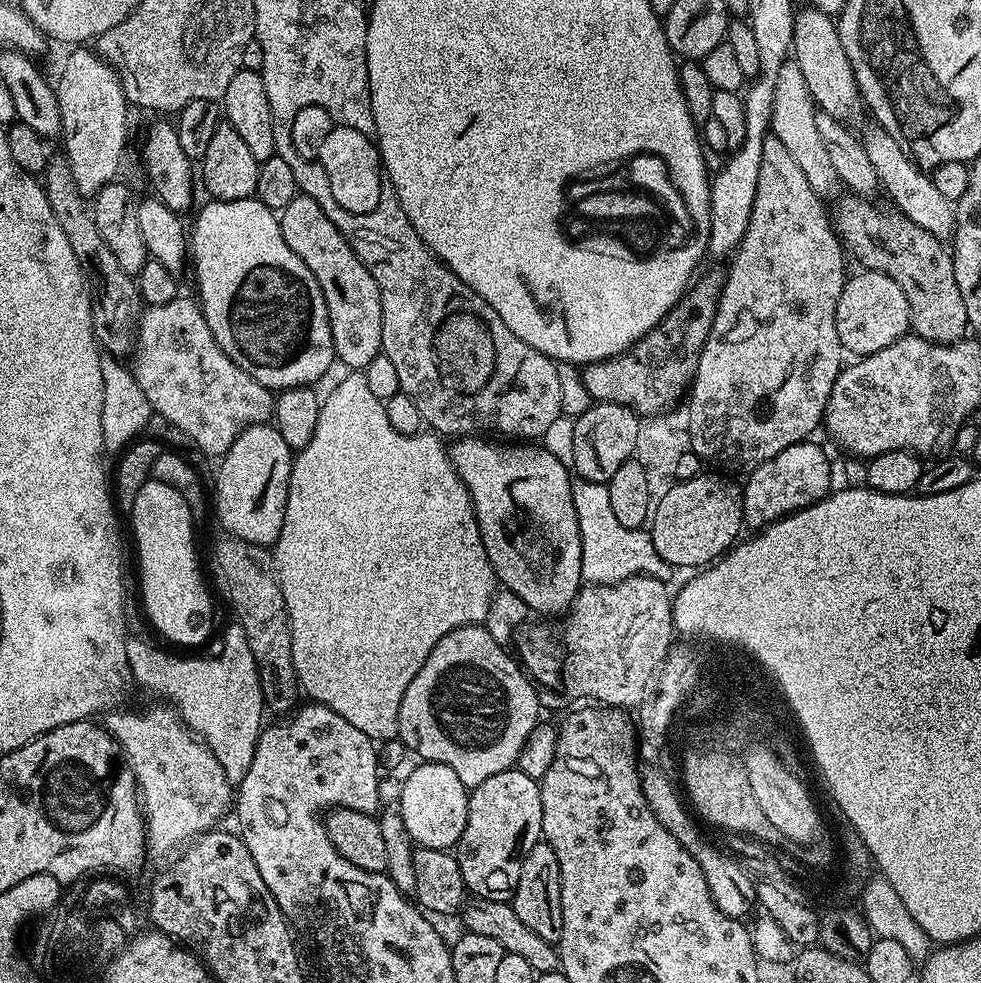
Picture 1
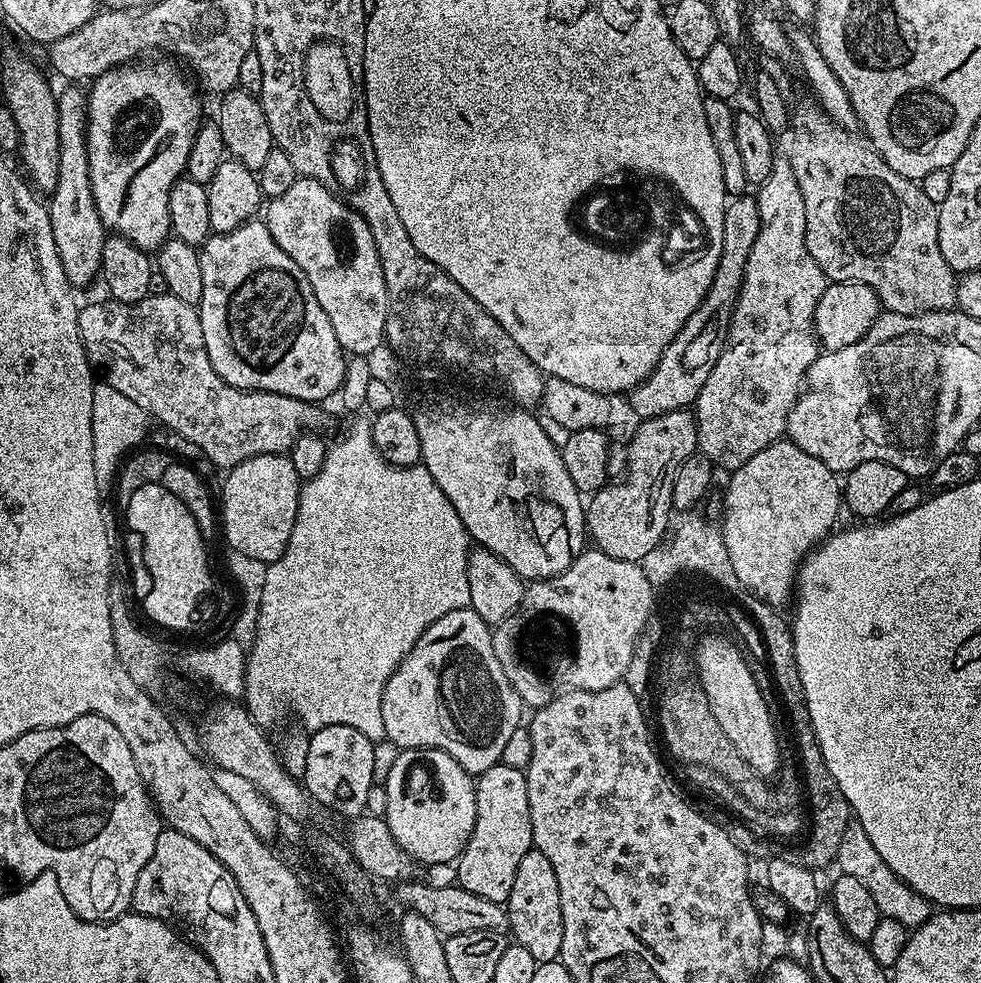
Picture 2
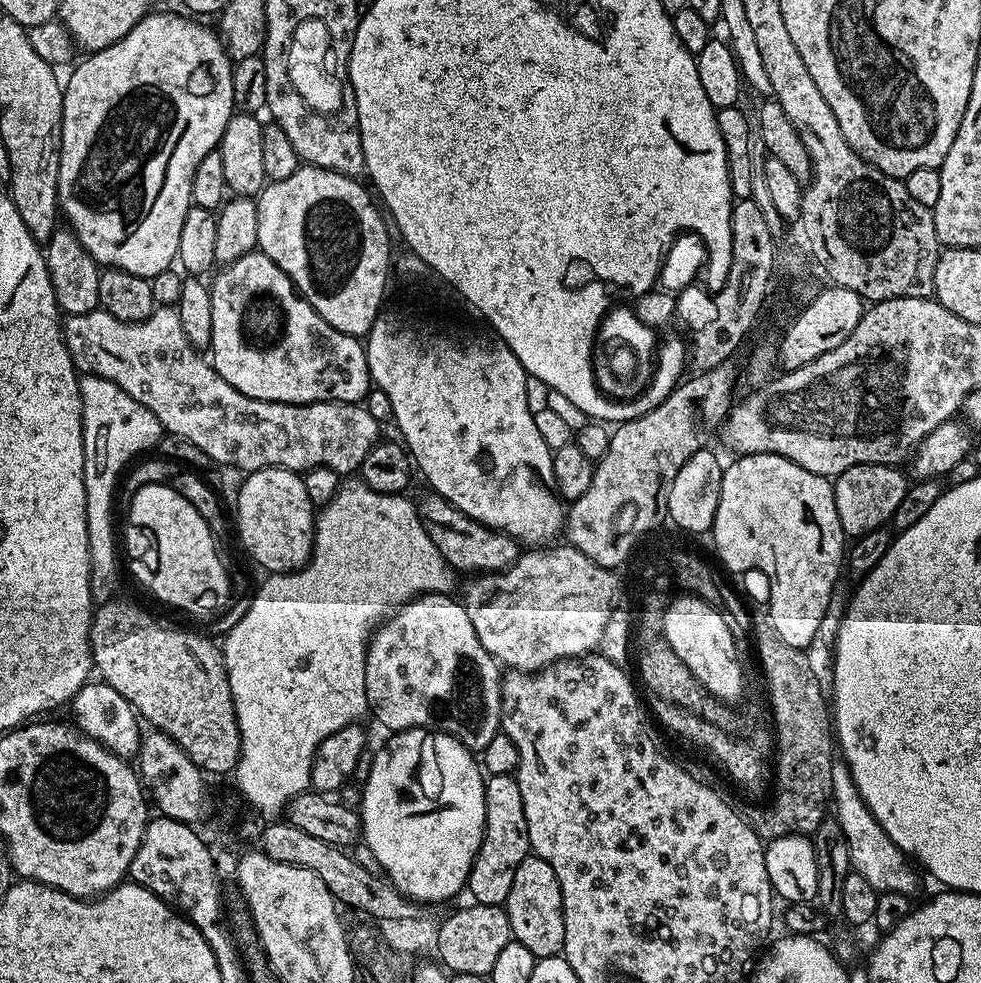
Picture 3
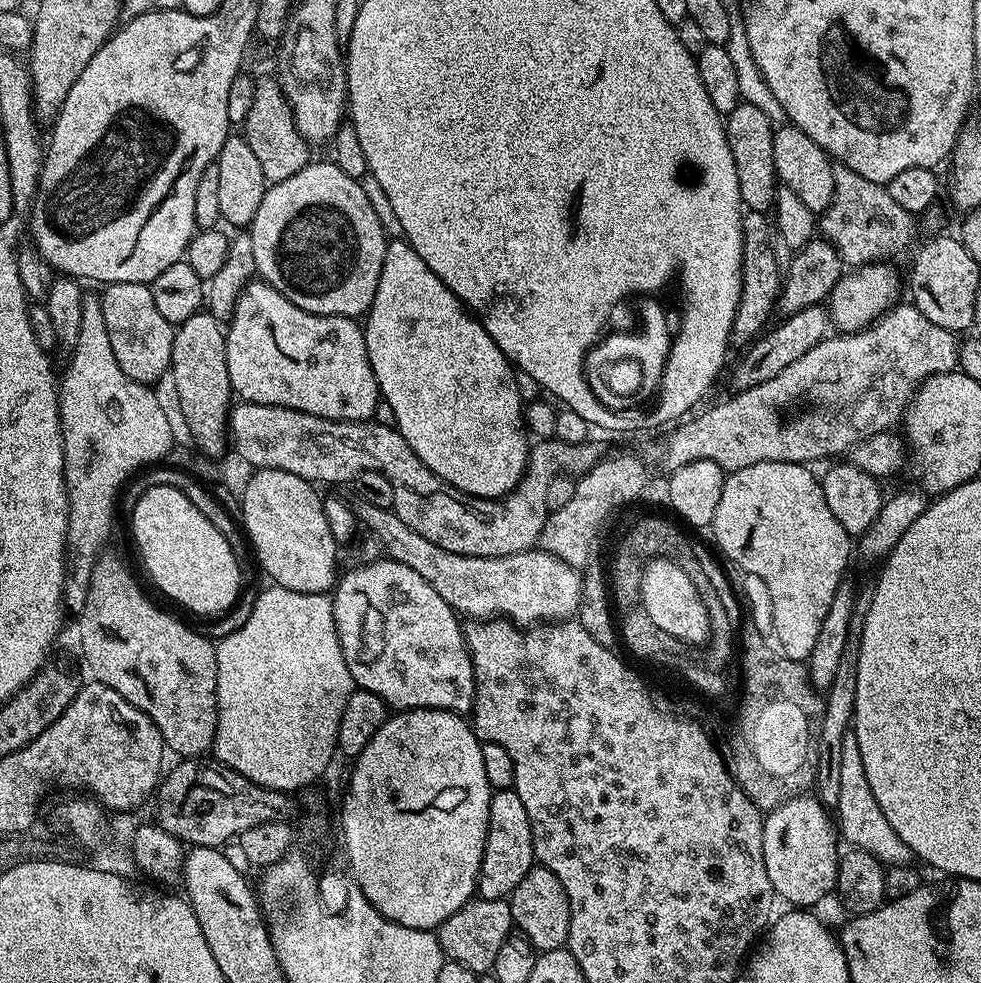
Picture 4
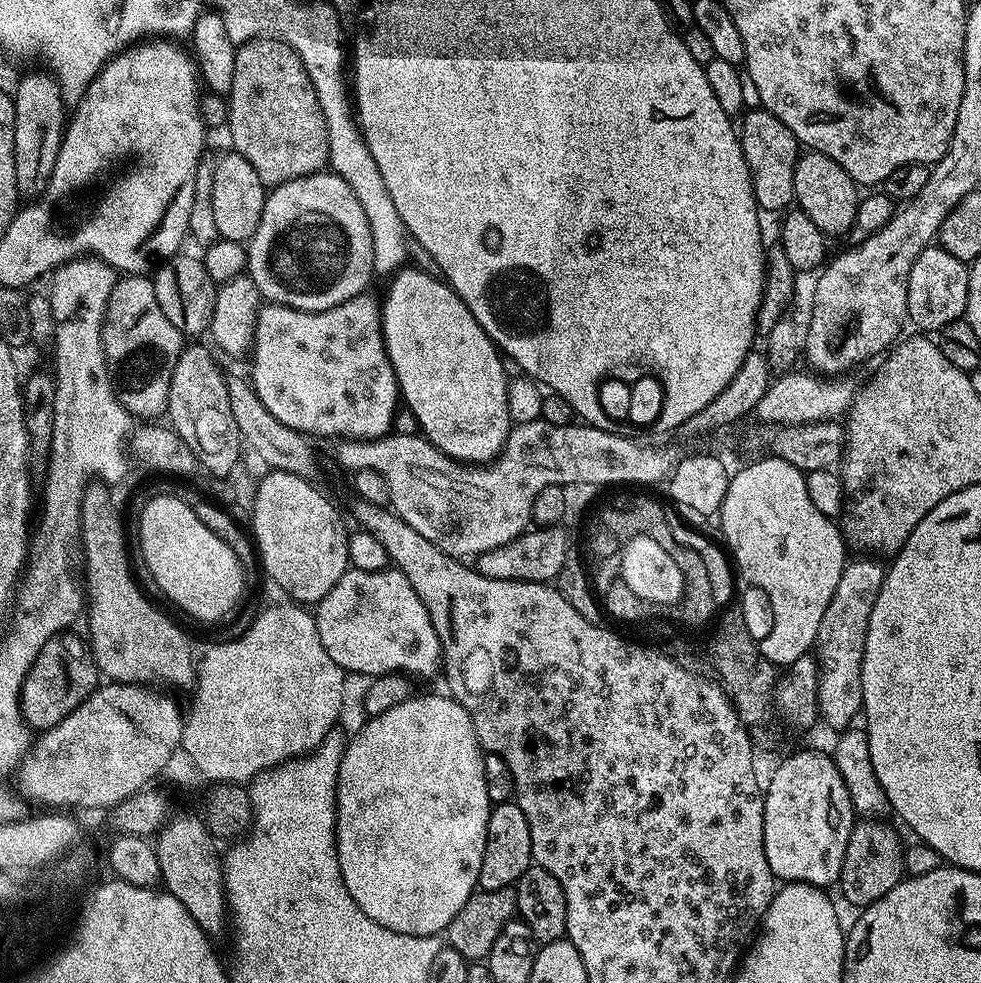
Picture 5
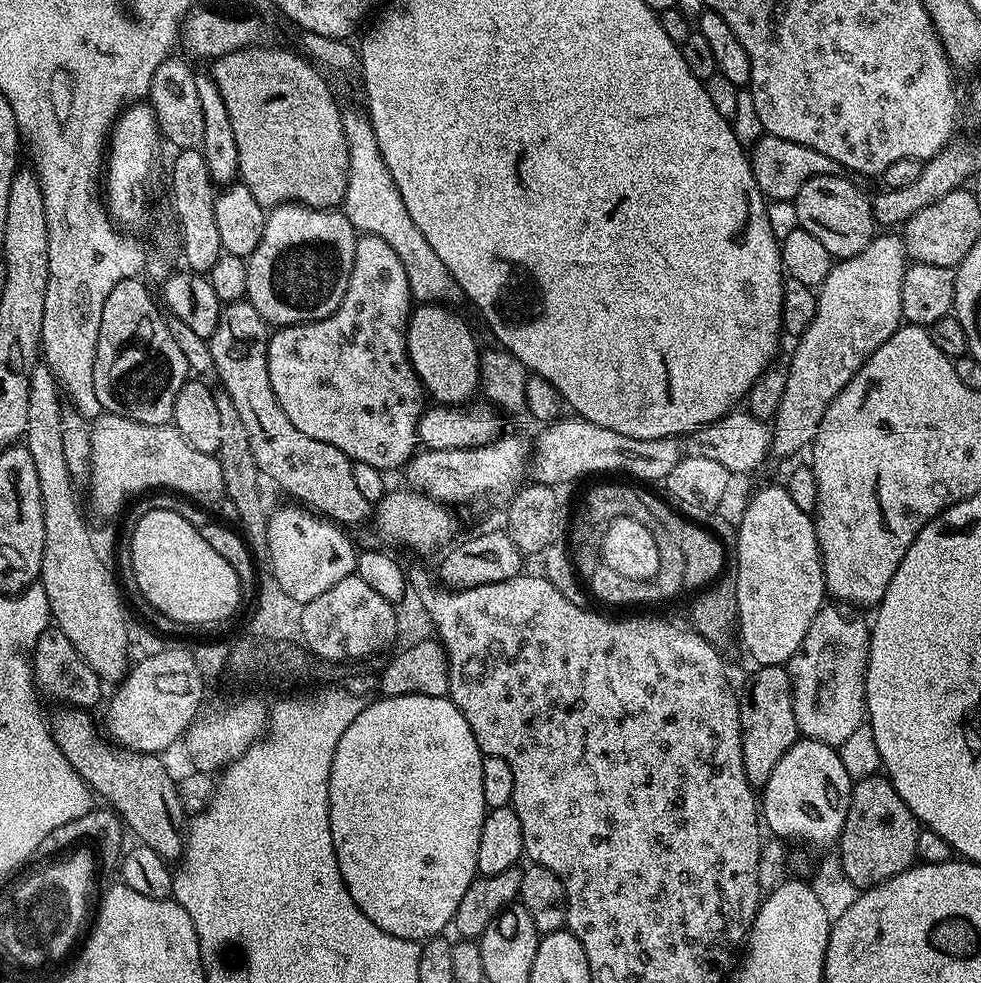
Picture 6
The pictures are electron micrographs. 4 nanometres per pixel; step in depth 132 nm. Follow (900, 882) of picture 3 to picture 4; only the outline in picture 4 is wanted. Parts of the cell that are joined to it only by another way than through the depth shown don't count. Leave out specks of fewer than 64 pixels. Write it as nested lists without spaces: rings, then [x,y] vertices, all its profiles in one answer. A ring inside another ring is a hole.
[[[848,731],[842,738],[842,790],[838,793],[838,806],[834,810],[838,821],[838,832],[849,840],[853,849],[869,852],[878,858],[881,864],[912,864],[914,857],[910,846],[894,834],[894,826],[886,822],[886,814],[882,814],[882,806],[878,806],[878,798],[874,798],[874,790],[870,790],[870,781],[866,778],[866,769],[862,767],[862,753],[858,750],[858,738],[855,731]]]

